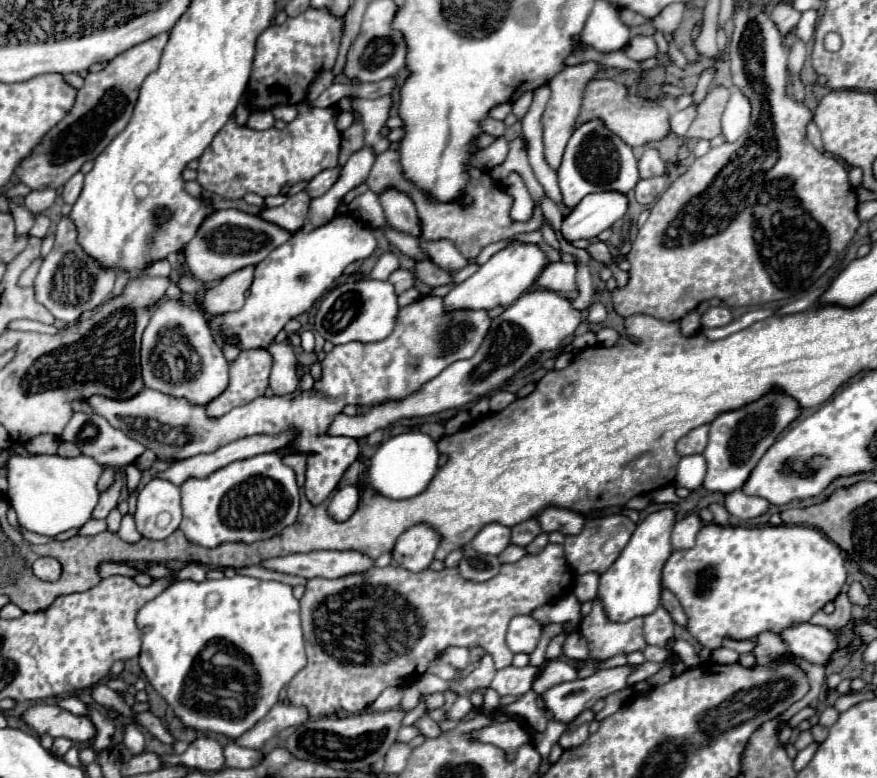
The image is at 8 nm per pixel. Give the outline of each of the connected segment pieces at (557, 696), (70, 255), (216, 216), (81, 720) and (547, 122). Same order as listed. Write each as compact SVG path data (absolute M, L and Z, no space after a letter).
M621 665L621 667L613 667L613 669L599 669L595 671L591 677L587 679L575 679L575 681L567 681L567 683L559 683L551 689L547 689L541 697L545 703L545 709L551 713L551 717L559 723L571 723L583 709L591 709L599 699L605 699L607 695L621 691L627 687L627 677L637 671L641 665Z
M71 205L63 207L63 217L57 225L57 235L55 235L55 245L53 251L43 259L39 275L33 283L35 289L35 299L43 307L51 311L51 315L63 323L75 321L83 311L97 307L107 299L107 295L113 289L117 269L101 269L79 245L77 245L77 231L75 225L69 221L69 211Z
M223 209L209 215L195 239L185 247L185 265L191 275L199 281L221 279L233 271L239 271L247 265L257 265L263 261L275 247L283 245L291 237L289 231L263 221L257 215L249 215L235 209Z
M37 703L29 711L21 715L21 719L37 733L37 735L51 735L51 737L67 737L71 741L87 743L97 737L97 727L89 717L77 717L59 705Z
M585 61L585 63L579 63L579 65L573 65L573 67L565 67L559 75L555 75L551 81L549 81L549 87L551 87L551 99L547 103L547 109L543 113L543 143L545 143L545 161L549 163L551 169L559 169L561 165L561 157L563 157L563 149L565 149L565 143L569 139L569 135L573 133L575 129L575 121L577 121L577 115L581 111L581 101L583 101L583 93L585 93L585 87L587 83L603 69L601 63L597 61Z

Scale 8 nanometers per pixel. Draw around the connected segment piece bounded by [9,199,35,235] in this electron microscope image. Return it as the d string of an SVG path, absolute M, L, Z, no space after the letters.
M9 199L9 211L11 211L11 215L13 215L13 219L15 219L15 229L17 229L17 235L25 235L25 233L29 233L29 229L33 227L33 221L35 221L35 217L23 207L23 205L19 205L19 203L15 203L13 199Z

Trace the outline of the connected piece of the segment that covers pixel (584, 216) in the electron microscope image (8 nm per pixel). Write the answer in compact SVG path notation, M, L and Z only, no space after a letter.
M599 191L585 195L569 215L563 217L561 235L567 243L577 239L595 239L601 231L611 229L629 209L629 197L621 191Z

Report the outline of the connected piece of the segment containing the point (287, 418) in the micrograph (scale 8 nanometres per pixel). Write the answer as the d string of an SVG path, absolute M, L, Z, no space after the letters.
M429 293L399 311L397 321L395 321L395 329L385 341L379 341L379 343L353 341L353 343L345 343L345 345L335 345L333 351L329 351L325 355L325 359L321 361L321 367L323 367L321 379L315 381L313 391L309 391L309 393L295 391L295 395L283 395L283 397L281 395L273 395L273 397L263 395L259 399L253 399L247 405L231 409L223 417L209 417L205 413L205 407L191 405L185 399L171 399L169 395L163 395L159 391L151 391L149 387L145 387L139 395L125 399L125 401L107 399L105 395L91 395L91 399L85 399L85 403L97 415L103 415L113 427L121 429L125 435L131 435L131 439L135 439L135 441L143 443L147 449L151 449L157 455L157 459L165 459L165 461L179 461L179 459L187 459L187 457L193 457L199 453L211 453L211 451L217 451L219 447L223 447L235 439L243 439L247 435L279 435L283 431L293 429L295 443L289 449L307 457L305 495L307 495L309 503L319 505L337 489L337 483L341 481L343 473L359 455L357 439L327 435L327 427L331 425L331 419L335 419L335 415L341 415L347 405L375 407L375 403L387 403L391 399L405 399L407 395L411 395L411 391L417 391L423 383L427 383L429 379L439 375L451 363L455 363L459 359L471 359L475 355L475 351L481 347L489 327L491 327L491 321L489 321L487 311L443 311L443 297Z

